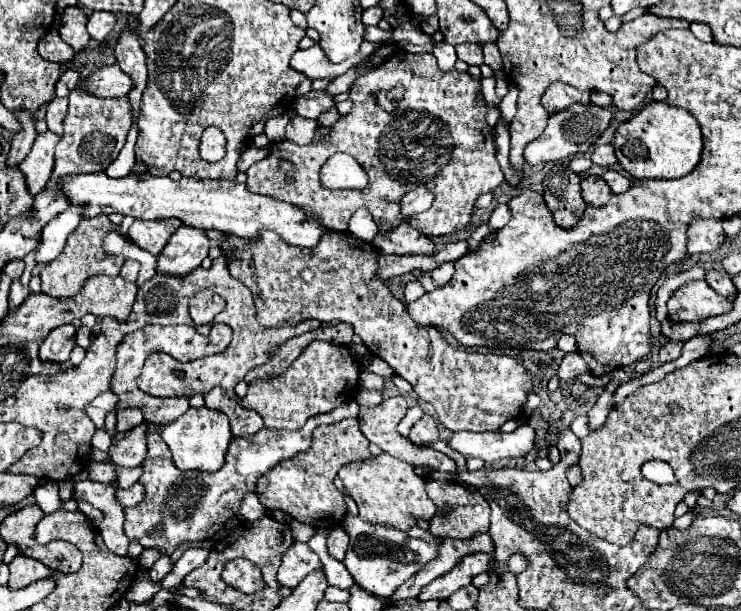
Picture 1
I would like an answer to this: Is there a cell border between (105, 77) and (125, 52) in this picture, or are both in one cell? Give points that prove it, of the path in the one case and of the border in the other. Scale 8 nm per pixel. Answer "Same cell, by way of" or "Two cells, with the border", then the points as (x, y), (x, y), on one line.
Two cells, with the border (116, 62), (136, 83), (136, 87), (128, 96)

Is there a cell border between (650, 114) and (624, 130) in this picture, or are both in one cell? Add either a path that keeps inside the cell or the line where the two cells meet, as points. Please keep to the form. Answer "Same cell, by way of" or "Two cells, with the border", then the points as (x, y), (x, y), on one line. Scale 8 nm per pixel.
Same cell, by way of (624, 128)

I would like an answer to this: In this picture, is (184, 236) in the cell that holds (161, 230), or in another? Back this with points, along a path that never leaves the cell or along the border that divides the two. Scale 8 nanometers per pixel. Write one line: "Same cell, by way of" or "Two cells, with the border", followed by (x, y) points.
Two cells, with the border (157, 256), (159, 256), (163, 252), (165, 245), (173, 236), (173, 233), (175, 233), (175, 231), (177, 231), (177, 229), (181, 227), (182, 224)

